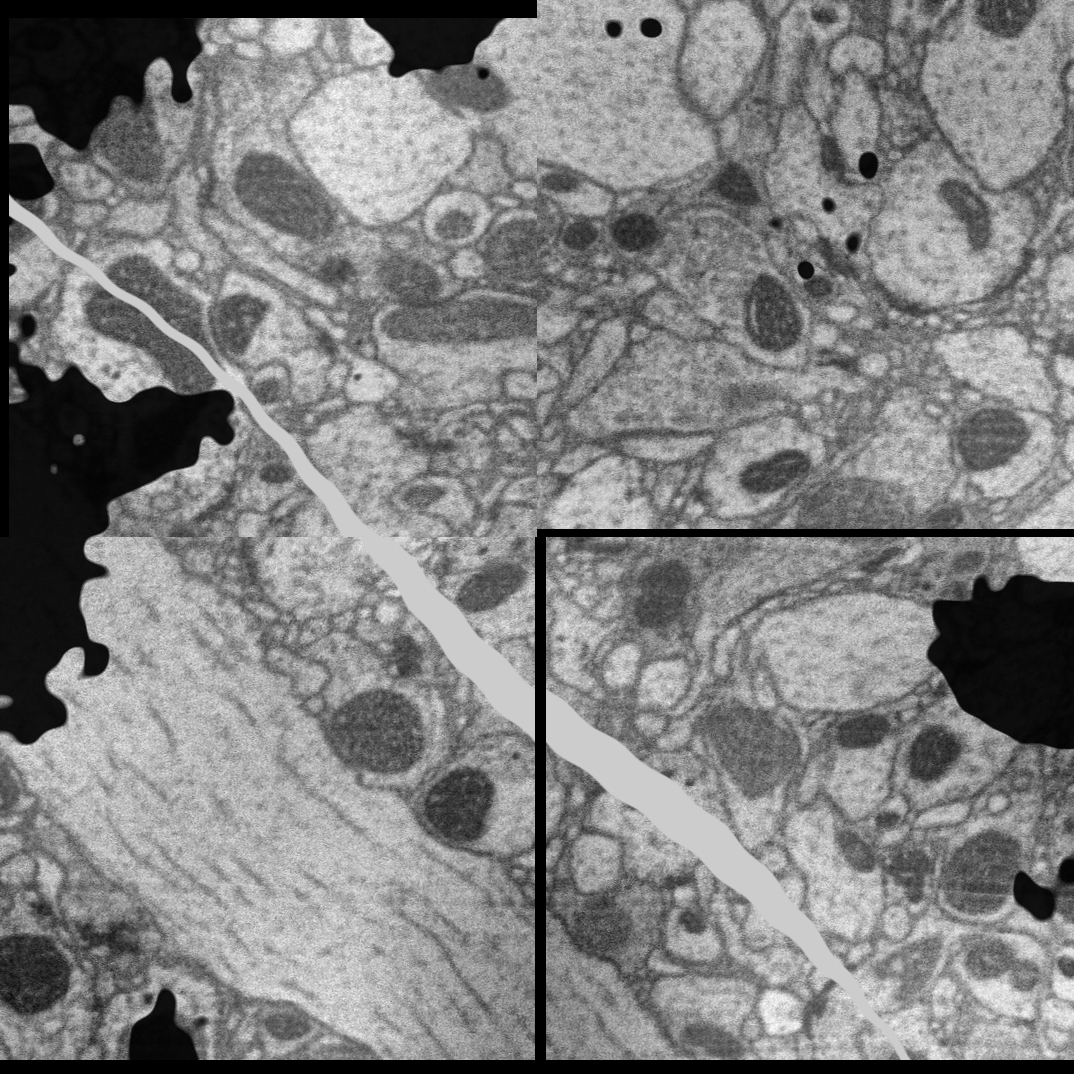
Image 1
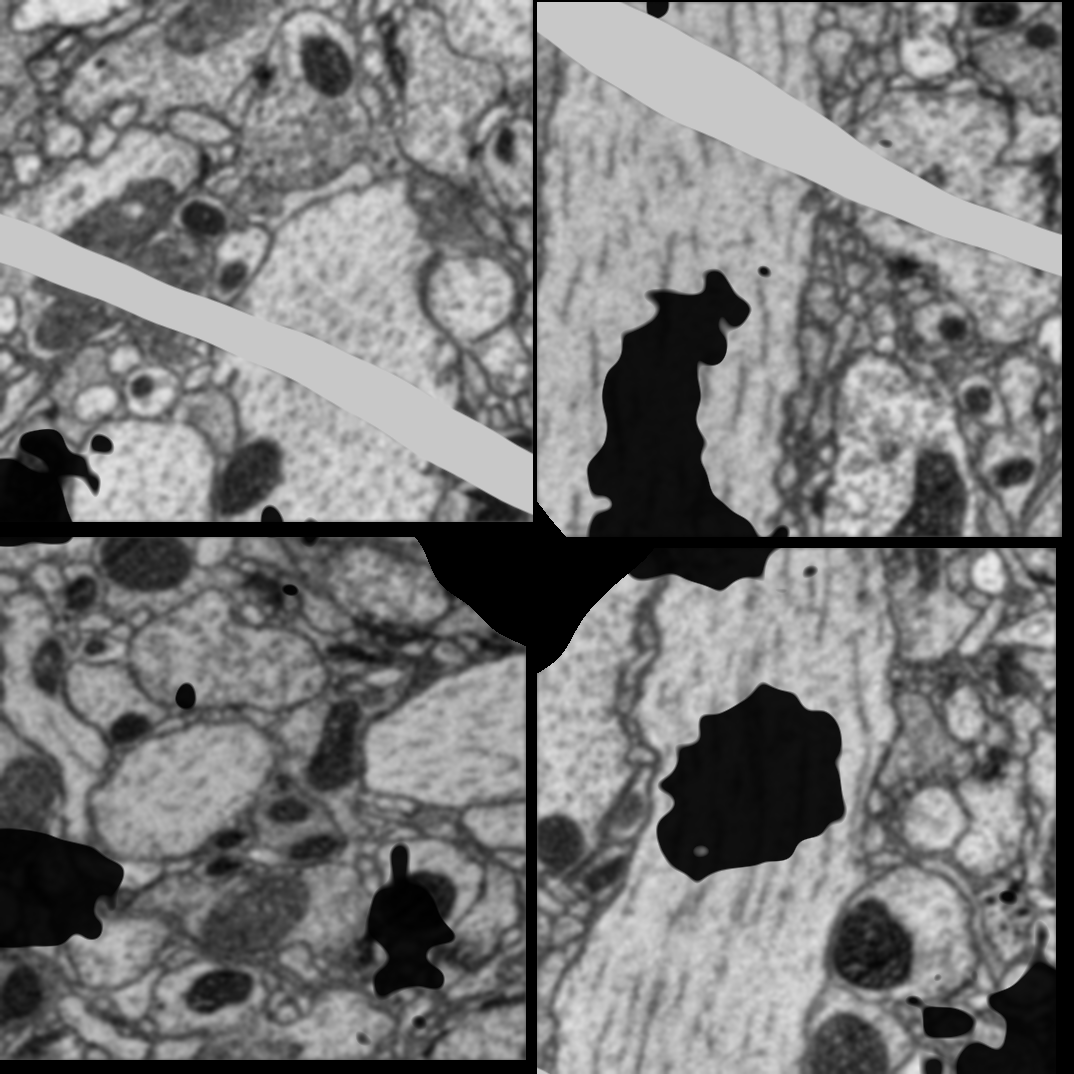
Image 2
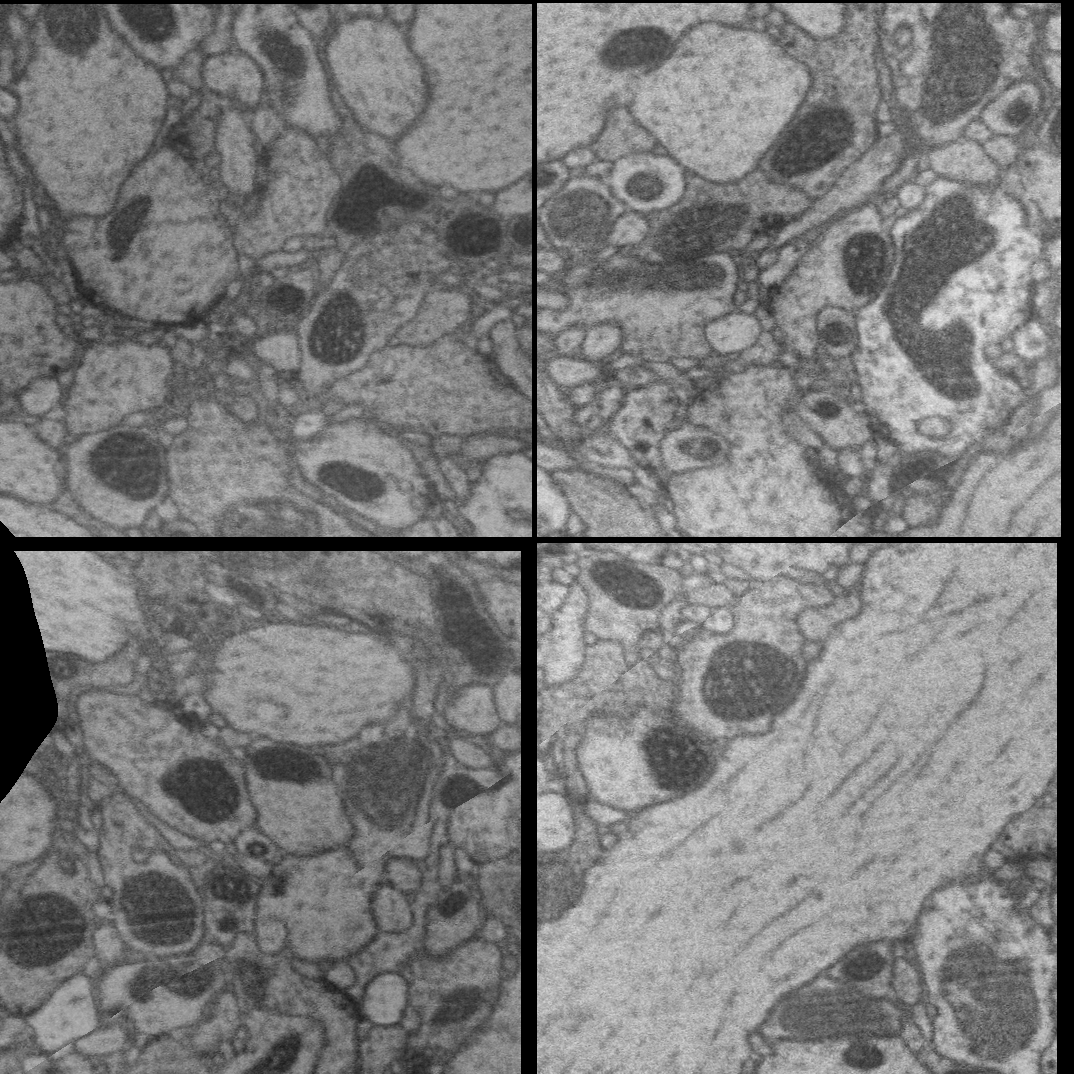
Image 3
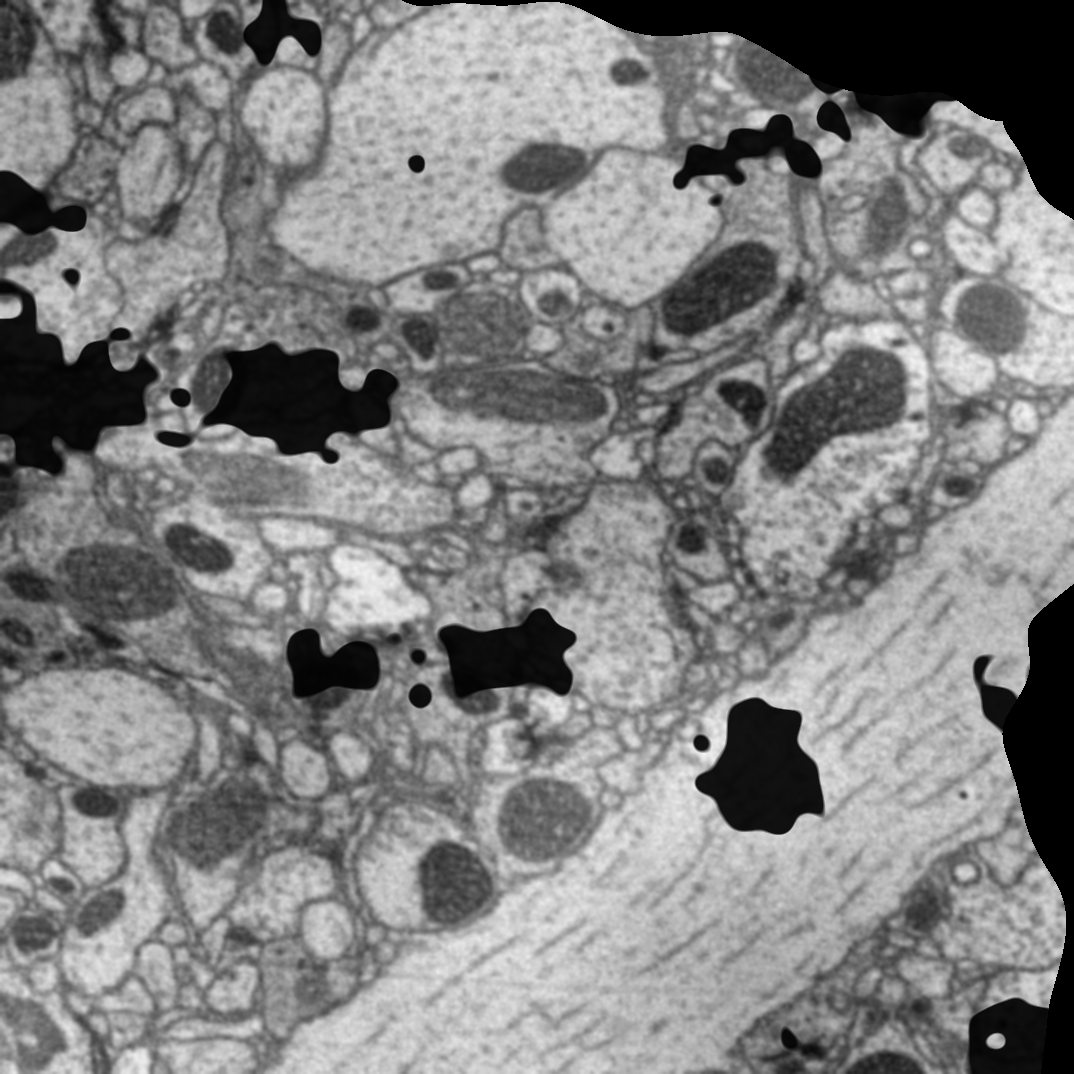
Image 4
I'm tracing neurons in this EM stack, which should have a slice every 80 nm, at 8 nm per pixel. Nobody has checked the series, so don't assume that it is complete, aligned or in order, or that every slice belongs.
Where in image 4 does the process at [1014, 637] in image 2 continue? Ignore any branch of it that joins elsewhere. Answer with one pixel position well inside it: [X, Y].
[132, 997]

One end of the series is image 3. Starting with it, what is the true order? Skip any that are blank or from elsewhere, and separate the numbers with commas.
3, 1, 4, 2

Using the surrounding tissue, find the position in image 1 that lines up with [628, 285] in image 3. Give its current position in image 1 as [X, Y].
[479, 323]

